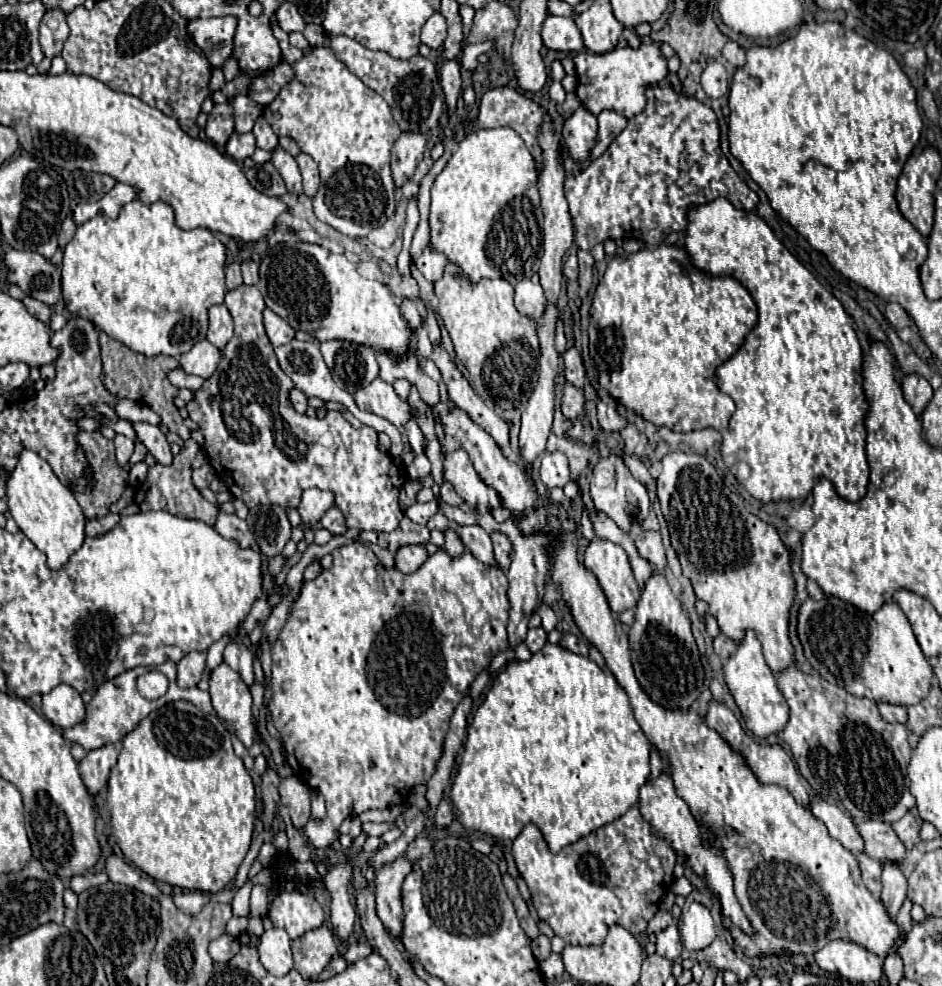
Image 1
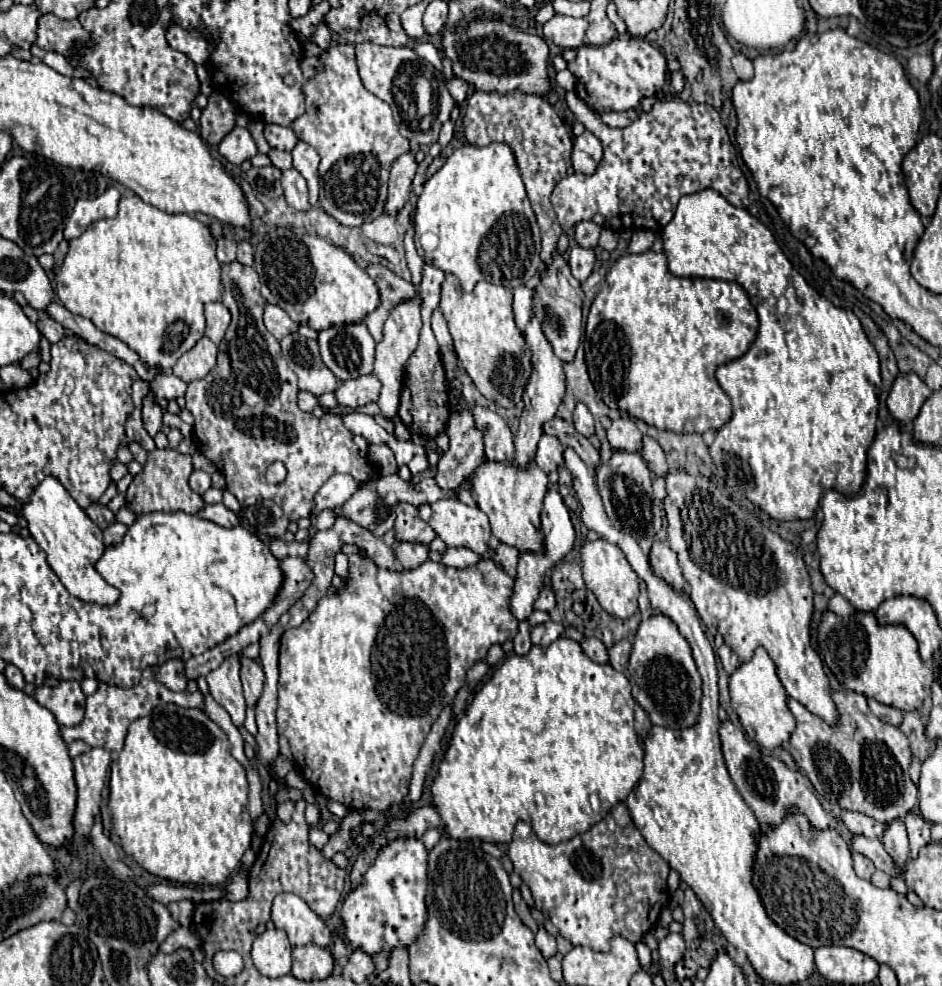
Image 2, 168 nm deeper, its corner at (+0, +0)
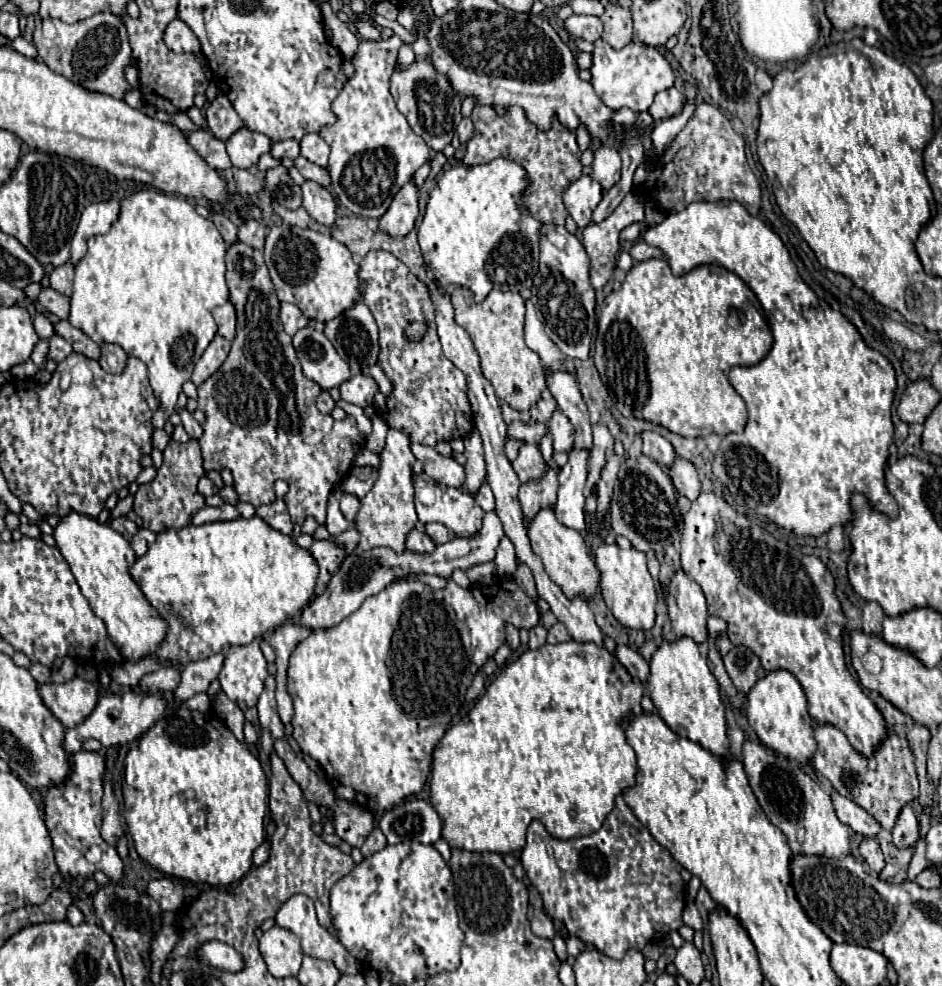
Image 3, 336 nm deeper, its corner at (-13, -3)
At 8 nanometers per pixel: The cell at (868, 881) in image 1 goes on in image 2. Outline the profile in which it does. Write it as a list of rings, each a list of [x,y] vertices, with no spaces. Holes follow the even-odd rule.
[[[852,853],[852,857],[854,857],[854,871],[856,871],[856,875],[862,877],[862,879],[866,879],[866,881],[870,881],[870,877],[876,871],[874,863],[868,857],[862,857],[860,853]]]

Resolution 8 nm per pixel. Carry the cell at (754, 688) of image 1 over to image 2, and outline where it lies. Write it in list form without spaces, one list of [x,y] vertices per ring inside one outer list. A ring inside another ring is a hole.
[[[758,647],[750,661],[740,663],[740,667],[730,675],[728,685],[730,685],[732,707],[738,713],[740,723],[750,739],[754,739],[760,747],[766,749],[780,747],[784,741],[790,739],[796,721],[786,705],[786,691],[776,675],[776,667],[764,647]]]

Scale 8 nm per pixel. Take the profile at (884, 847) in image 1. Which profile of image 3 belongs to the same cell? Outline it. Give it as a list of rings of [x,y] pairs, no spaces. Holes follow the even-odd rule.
[[[833,790],[833,794],[831,794],[831,800],[833,800],[833,808],[835,808],[835,812],[837,812],[837,818],[843,822],[843,824],[847,824],[847,826],[851,826],[857,834],[861,834],[861,836],[877,836],[879,834],[879,824],[875,822],[875,818],[873,816],[869,816],[861,806],[857,806],[853,800],[849,800],[849,798],[845,798],[845,796],[841,796],[839,792],[835,792]]]

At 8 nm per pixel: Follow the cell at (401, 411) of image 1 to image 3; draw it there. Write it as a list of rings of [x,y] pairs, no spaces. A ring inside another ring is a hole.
[[[355,374],[339,386],[341,398],[351,404],[357,404],[361,408],[365,408],[367,404],[373,404],[373,396],[377,390],[379,390],[377,382],[365,374]]]

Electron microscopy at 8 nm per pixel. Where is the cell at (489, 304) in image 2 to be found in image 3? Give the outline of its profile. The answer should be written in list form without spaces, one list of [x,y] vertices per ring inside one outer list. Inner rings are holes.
[[[455,288],[451,292],[455,322],[463,326],[479,352],[483,376],[493,384],[497,398],[507,402],[517,412],[527,412],[547,388],[545,370],[539,356],[523,340],[525,302],[519,294],[491,290],[483,302],[475,302],[467,288]]]

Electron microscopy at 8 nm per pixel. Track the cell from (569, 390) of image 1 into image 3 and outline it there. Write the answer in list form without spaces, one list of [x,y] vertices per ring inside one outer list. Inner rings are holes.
[[[595,424],[593,426],[593,448],[591,448],[591,458],[589,458],[589,476],[587,476],[587,486],[585,486],[587,496],[595,488],[601,476],[601,470],[611,454],[613,454],[613,436],[609,434],[607,426]]]

